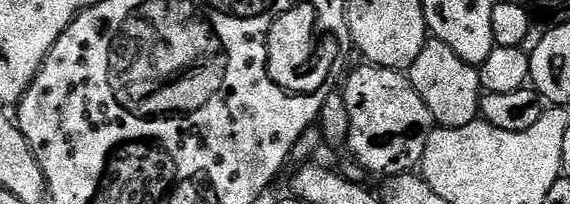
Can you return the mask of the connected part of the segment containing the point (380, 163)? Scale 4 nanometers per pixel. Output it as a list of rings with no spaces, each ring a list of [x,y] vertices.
[[[361,66],[354,72],[351,70],[344,79],[346,135],[350,138],[350,151],[354,154],[355,161],[364,170],[371,171],[374,175],[389,177],[413,172],[422,162],[424,149],[428,145],[428,137],[436,129],[432,113],[428,113],[428,105],[424,105],[420,93],[416,93],[416,89],[403,72],[393,71],[391,67]]]

